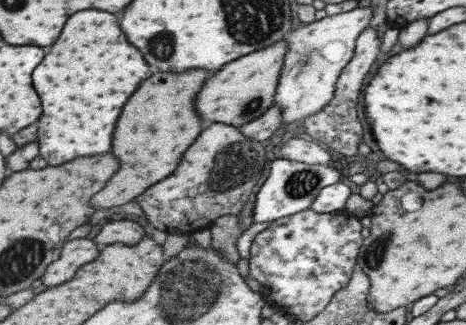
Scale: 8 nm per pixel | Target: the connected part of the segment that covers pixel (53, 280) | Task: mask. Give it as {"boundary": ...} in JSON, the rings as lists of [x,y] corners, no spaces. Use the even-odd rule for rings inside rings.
{"boundary":[[[75,239],[75,241],[69,241],[69,243],[63,245],[61,257],[47,267],[47,271],[45,271],[45,275],[43,275],[41,281],[45,285],[49,285],[49,287],[61,285],[61,283],[73,279],[73,273],[83,263],[93,261],[97,255],[99,255],[99,249],[97,249],[97,245],[91,239]]]}

